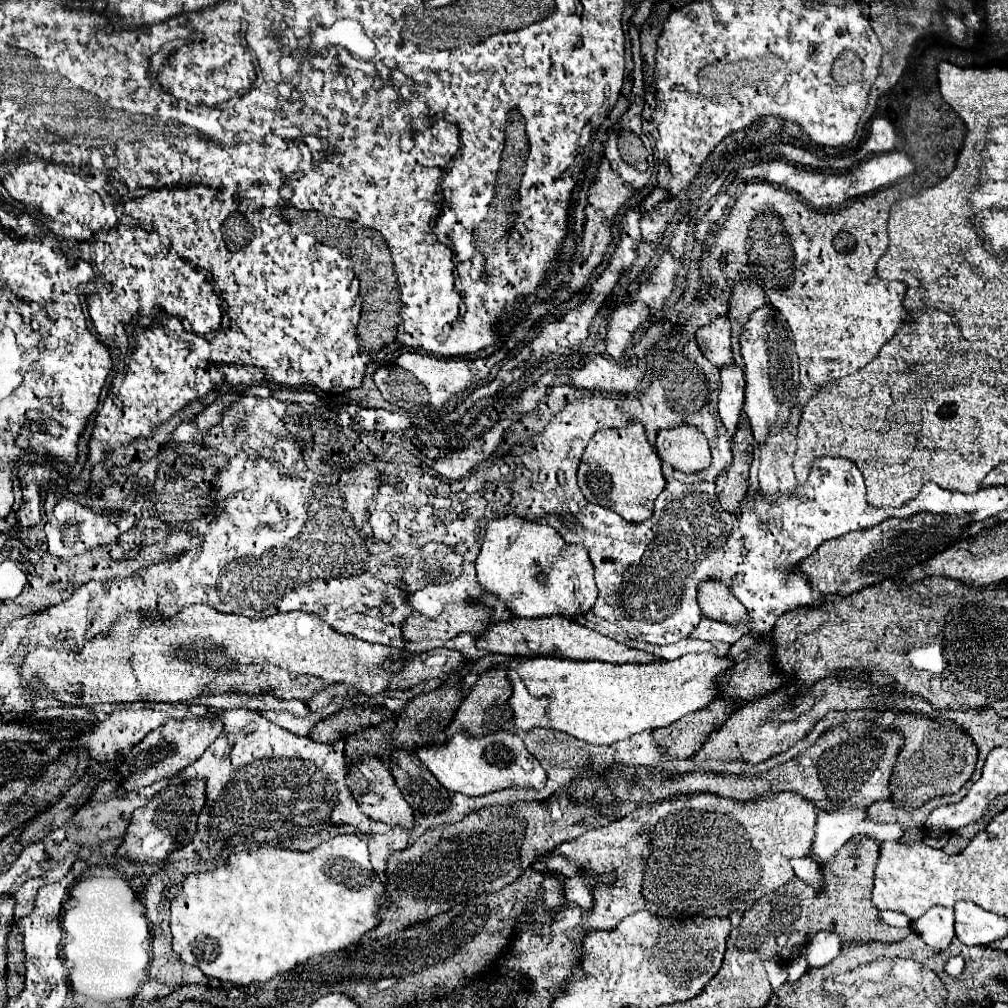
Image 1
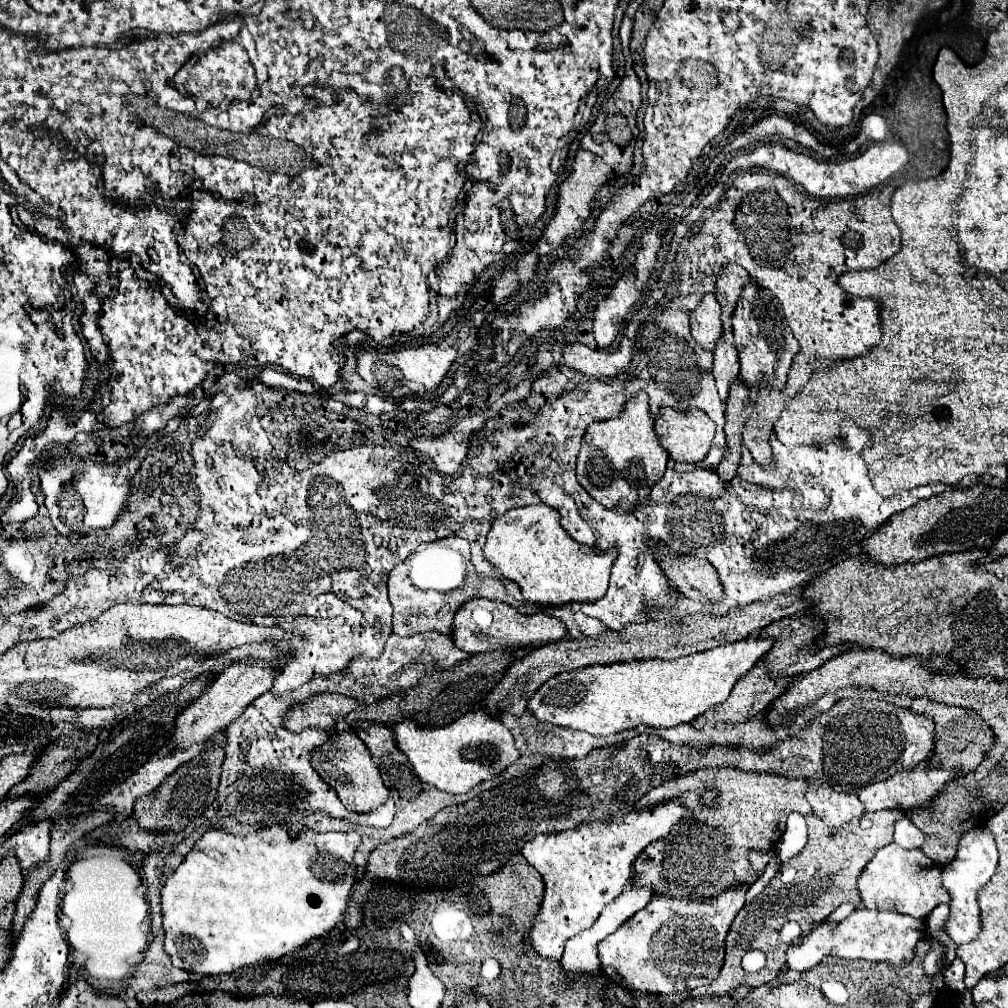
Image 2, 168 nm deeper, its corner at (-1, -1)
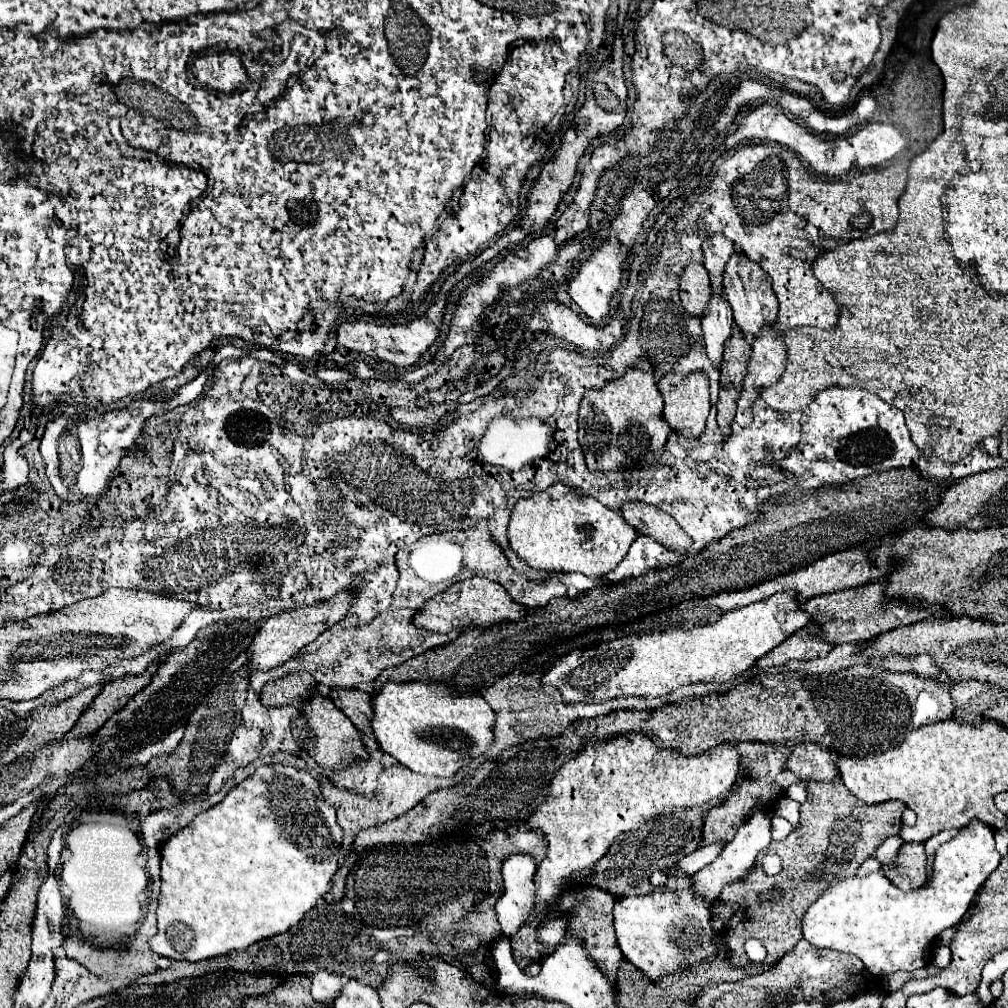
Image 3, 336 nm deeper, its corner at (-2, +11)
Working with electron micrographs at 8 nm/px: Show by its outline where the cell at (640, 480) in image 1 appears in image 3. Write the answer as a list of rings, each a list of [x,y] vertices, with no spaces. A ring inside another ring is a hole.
[[[647,359],[633,363],[623,377],[583,395],[579,409],[579,443],[591,471],[651,467],[661,457],[669,433],[671,427],[663,421],[663,397]]]

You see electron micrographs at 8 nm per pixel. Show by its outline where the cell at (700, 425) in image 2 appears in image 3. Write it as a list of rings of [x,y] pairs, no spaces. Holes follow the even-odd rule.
[[[695,371],[691,375],[663,375],[659,381],[659,391],[665,399],[663,419],[671,425],[671,429],[685,437],[699,437],[705,429],[705,419],[711,409],[707,375],[703,375],[701,371]]]

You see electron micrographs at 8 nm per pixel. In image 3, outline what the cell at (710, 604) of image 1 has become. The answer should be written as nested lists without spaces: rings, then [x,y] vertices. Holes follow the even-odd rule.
[[[625,503],[621,513],[623,519],[637,529],[637,533],[653,537],[657,543],[665,545],[671,551],[687,553],[687,549],[691,547],[691,537],[685,535],[685,531],[677,525],[677,521],[671,515],[667,515],[655,505]]]

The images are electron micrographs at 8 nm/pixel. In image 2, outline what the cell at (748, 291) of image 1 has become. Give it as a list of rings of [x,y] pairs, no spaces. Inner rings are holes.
[[[728,265],[716,281],[716,293],[714,295],[722,307],[720,317],[724,323],[724,335],[730,341],[734,341],[734,337],[732,337],[732,313],[734,313],[734,307],[738,303],[738,295],[742,293],[742,287],[746,283],[750,283],[750,275],[740,265]]]

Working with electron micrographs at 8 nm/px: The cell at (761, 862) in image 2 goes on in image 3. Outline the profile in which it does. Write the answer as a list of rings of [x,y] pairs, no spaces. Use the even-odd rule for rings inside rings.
[[[759,811],[759,815],[753,815],[743,823],[719,859],[695,873],[691,889],[619,899],[613,907],[613,927],[623,957],[635,963],[635,967],[651,979],[659,979],[665,973],[685,969],[693,963],[715,959],[717,949],[713,945],[715,931],[711,929],[711,905],[719,899],[725,885],[751,871],[757,855],[771,843],[773,815],[775,811]]]

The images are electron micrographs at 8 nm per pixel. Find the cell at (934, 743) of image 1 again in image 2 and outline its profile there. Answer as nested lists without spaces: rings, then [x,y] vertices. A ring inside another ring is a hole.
[[[928,703],[924,715],[934,721],[934,747],[930,753],[930,763],[938,763],[938,767],[946,767],[952,771],[958,767],[962,775],[974,771],[984,759],[984,753],[990,749],[994,737],[984,719],[970,709],[950,707],[942,703]]]

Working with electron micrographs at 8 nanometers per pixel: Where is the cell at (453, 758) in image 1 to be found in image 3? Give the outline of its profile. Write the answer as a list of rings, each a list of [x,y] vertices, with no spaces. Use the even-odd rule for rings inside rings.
[[[407,681],[407,683],[385,683],[377,695],[371,699],[373,719],[371,729],[379,743],[379,749],[391,757],[395,757],[403,767],[421,773],[421,775],[437,775],[437,777],[453,777],[459,767],[483,755],[493,739],[493,723],[495,711],[485,703],[481,695],[465,695],[443,687],[437,681]]]

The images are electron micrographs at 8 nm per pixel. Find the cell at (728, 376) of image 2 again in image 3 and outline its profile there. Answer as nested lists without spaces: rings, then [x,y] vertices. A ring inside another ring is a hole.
[[[713,291],[707,313],[701,317],[707,357],[711,359],[713,365],[719,365],[723,357],[723,343],[729,339],[727,335],[731,335],[731,323],[733,323],[733,315],[727,299],[723,299],[721,291]]]

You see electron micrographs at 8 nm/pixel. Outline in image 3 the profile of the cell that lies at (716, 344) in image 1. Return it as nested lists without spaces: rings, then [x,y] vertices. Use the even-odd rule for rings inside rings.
[[[691,263],[683,269],[679,277],[681,305],[691,311],[691,315],[701,317],[707,311],[707,301],[711,297],[711,285],[707,269],[701,263]]]

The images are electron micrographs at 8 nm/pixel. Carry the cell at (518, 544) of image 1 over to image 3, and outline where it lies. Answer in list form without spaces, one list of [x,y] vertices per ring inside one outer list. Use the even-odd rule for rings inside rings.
[[[555,483],[541,493],[519,499],[507,527],[511,549],[533,569],[547,573],[583,573],[599,579],[627,555],[637,531],[613,509],[597,499],[579,497],[577,491]]]

